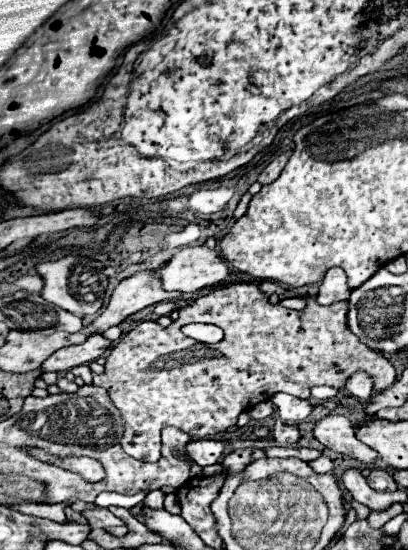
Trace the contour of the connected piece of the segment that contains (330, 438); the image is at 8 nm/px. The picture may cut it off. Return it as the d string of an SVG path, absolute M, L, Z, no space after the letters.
M326 414L324 418L320 418L314 424L314 436L318 438L318 442L322 442L326 448L352 456L356 460L362 462L362 466L366 464L374 464L374 460L378 458L378 454L374 454L374 450L366 448L354 434L352 422L344 416L344 414Z

